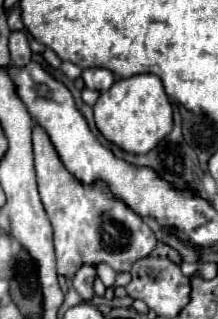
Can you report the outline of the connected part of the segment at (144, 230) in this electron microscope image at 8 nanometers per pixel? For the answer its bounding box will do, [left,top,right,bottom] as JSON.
[33,123,157,279]

